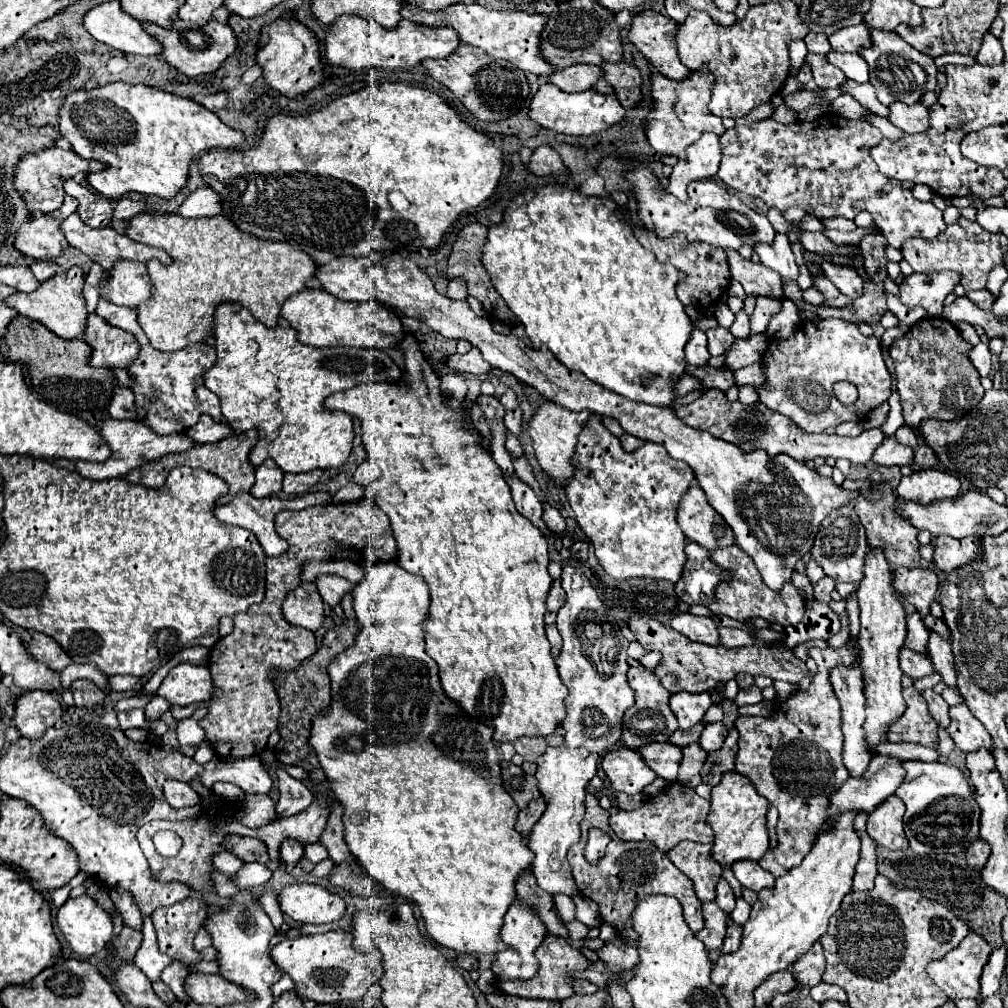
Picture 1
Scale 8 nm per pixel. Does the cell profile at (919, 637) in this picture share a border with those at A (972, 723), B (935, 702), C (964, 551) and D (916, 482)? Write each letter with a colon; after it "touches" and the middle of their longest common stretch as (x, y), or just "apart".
A: apart
B: apart
C: apart
D: apart

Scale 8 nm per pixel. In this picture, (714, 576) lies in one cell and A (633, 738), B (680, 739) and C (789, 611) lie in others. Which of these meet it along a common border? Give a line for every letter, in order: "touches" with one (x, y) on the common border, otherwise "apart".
A: apart
B: apart
C: touches (722, 580)

